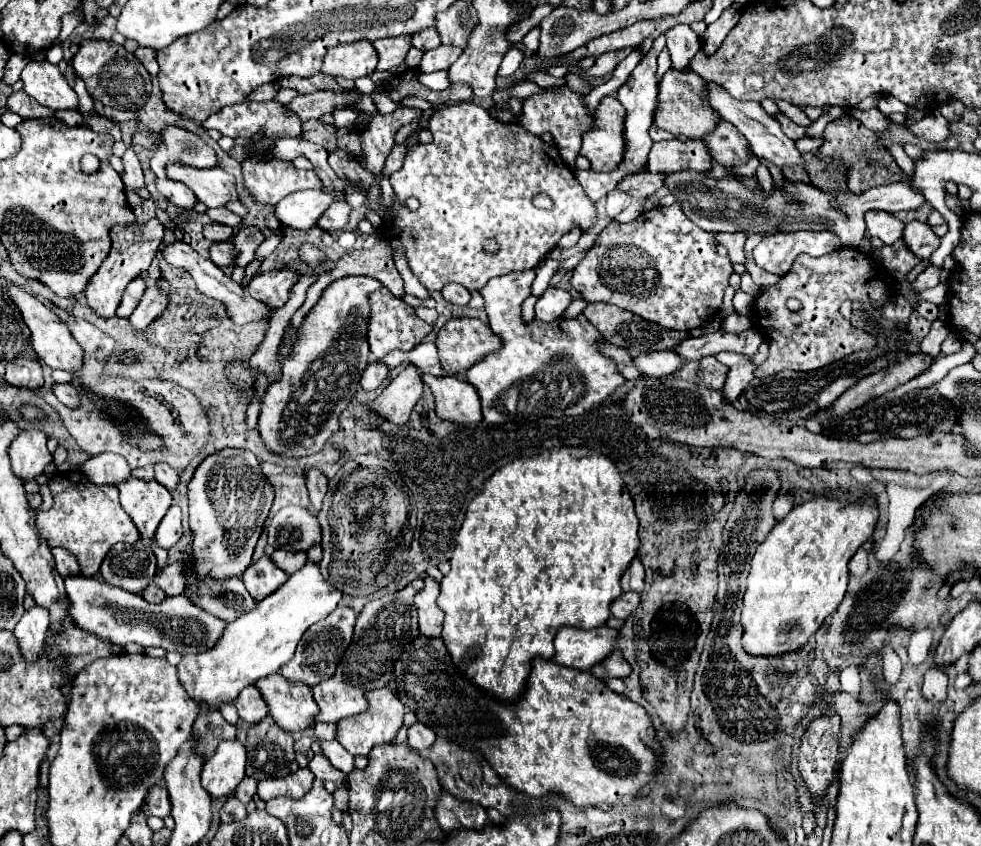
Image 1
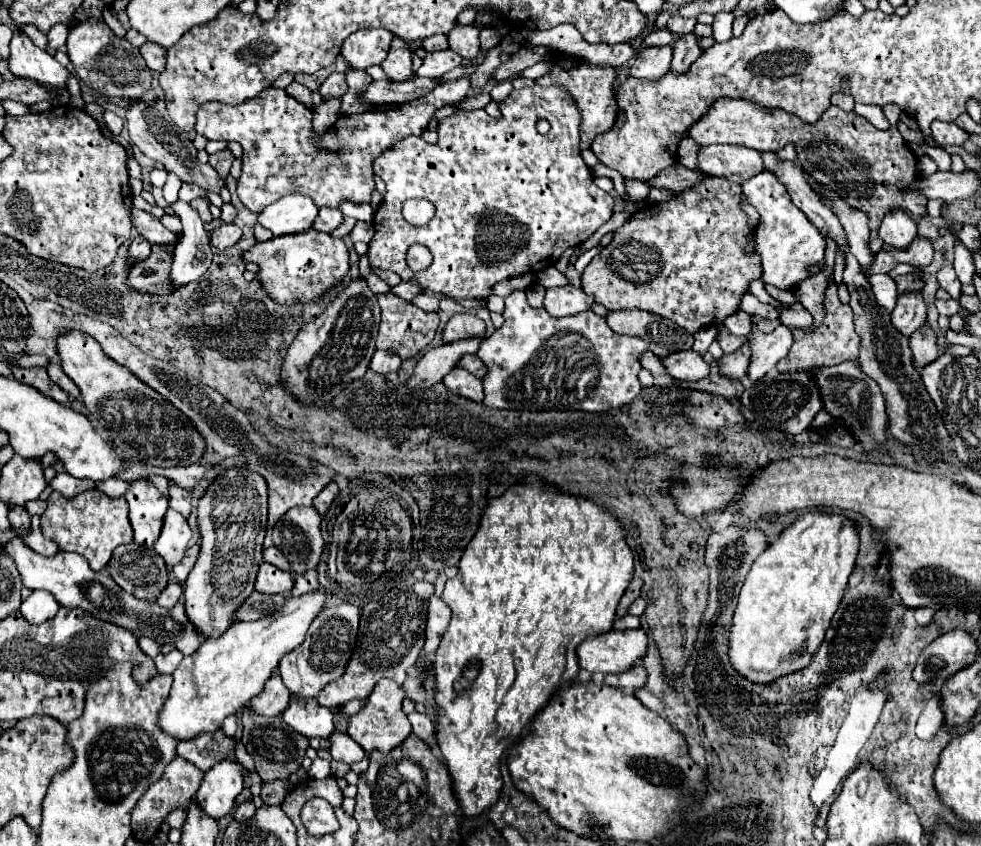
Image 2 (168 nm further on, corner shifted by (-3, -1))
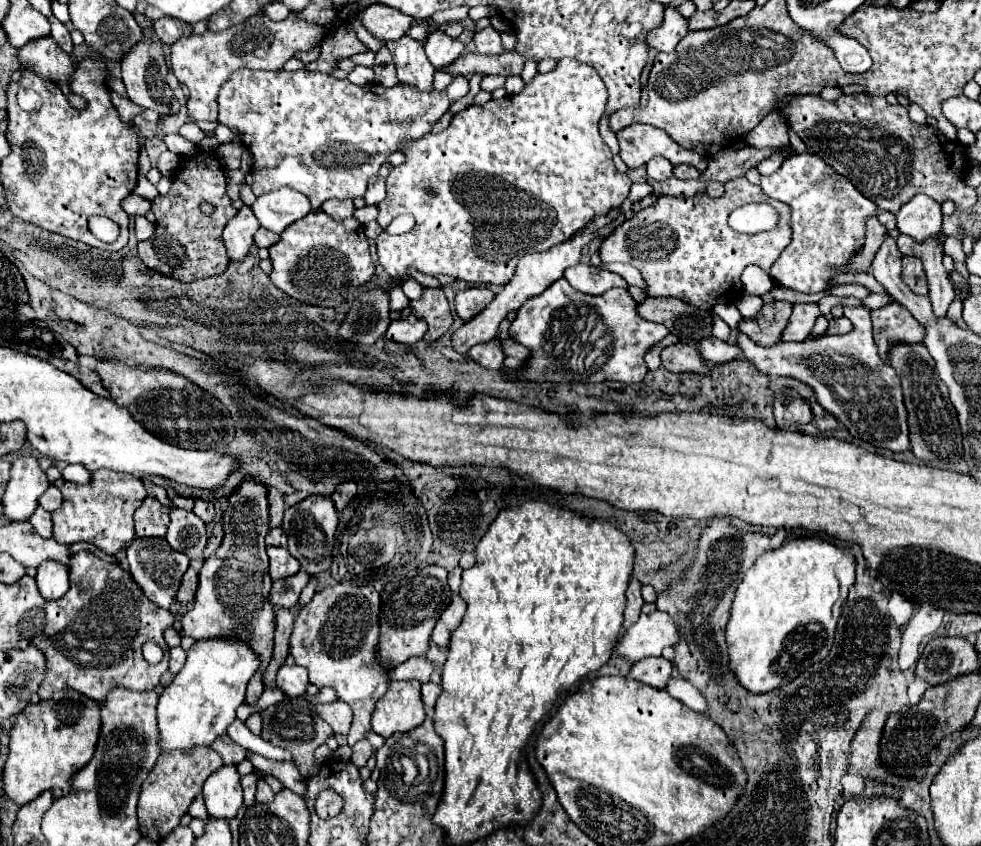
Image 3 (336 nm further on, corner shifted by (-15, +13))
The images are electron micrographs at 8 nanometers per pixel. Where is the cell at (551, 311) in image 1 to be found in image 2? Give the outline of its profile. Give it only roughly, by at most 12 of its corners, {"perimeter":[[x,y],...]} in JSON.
{"perimeter":[[581,288],[547,290],[543,308],[555,318],[585,312],[593,296]]}

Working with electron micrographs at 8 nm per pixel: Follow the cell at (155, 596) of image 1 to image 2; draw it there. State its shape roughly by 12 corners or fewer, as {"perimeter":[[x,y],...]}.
{"perimeter":[[169,582],[157,604],[171,610],[179,602],[183,588]]}

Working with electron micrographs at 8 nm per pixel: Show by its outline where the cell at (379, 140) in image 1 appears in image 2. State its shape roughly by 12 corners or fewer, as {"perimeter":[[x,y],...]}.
{"perimeter":[[461,76],[395,110],[339,116],[267,88],[203,104],[195,130],[243,146],[253,212],[293,192],[369,204],[373,160],[463,100]]}

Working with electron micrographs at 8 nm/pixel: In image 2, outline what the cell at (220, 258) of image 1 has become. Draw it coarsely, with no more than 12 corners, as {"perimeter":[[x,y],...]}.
{"perimeter":[[325,232],[277,236],[243,252],[277,302],[309,302],[349,270]]}

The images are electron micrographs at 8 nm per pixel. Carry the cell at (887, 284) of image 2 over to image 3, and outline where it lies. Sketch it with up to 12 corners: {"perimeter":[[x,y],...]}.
{"perimeter":[[871,294],[839,336],[739,348],[811,386],[853,438],[909,450],[899,374],[879,358]]}

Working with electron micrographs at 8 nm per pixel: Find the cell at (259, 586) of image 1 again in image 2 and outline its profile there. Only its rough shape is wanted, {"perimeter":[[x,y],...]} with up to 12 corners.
{"perimeter":[[263,562],[255,590],[287,596],[293,590],[289,572]]}

